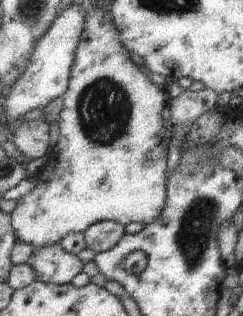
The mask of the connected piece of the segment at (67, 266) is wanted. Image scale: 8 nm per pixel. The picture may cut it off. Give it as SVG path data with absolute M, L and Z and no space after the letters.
M60 244L40 247L32 256L30 266L46 283L64 285L72 282L84 271L84 264L78 256L66 252Z

